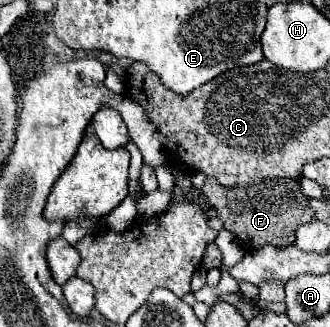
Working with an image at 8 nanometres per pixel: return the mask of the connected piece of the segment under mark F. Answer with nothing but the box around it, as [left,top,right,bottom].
[202,179,314,253]

